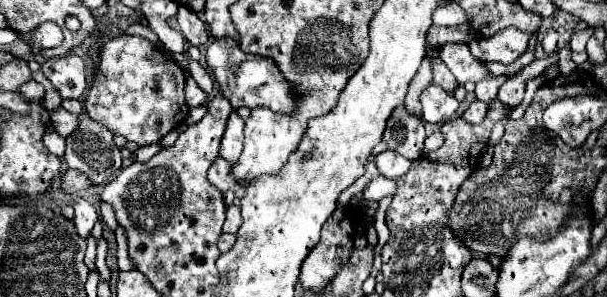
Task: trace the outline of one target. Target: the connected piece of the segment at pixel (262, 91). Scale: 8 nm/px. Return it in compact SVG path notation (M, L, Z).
M226 37L226 39L214 39L208 45L206 61L208 61L208 69L212 71L214 79L218 81L224 97L228 97L232 101L232 105L250 107L250 109L260 105L260 107L268 107L276 113L292 113L292 109L294 109L292 85L288 85L288 81L284 81L284 77L280 75L280 71L276 69L276 63L272 59L244 53L236 41Z

